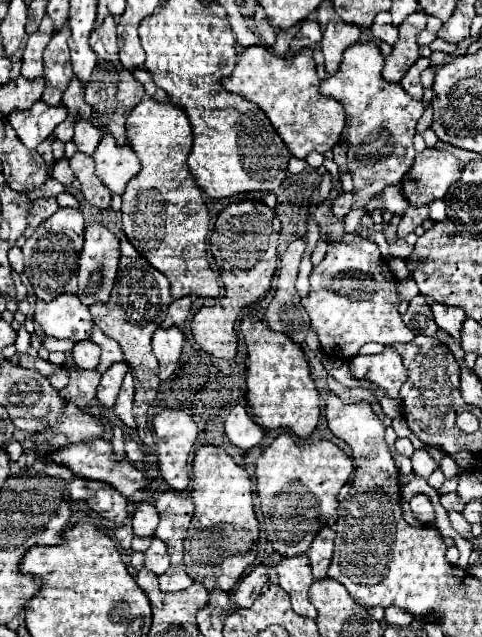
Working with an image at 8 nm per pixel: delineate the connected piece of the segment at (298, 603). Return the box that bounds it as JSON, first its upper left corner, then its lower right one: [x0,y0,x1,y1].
[275,556,317,620]

